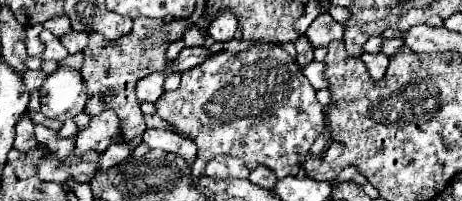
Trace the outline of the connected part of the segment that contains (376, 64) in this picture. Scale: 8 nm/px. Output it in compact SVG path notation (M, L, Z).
M362 53L362 61L364 65L368 67L368 73L372 75L372 79L382 79L386 69L388 69L388 57L384 53L378 53L378 55L372 55L372 53Z

